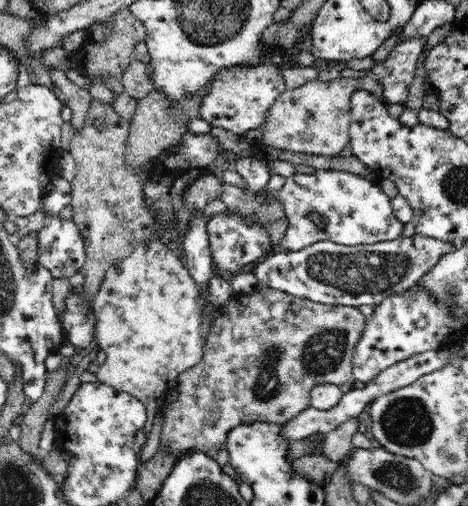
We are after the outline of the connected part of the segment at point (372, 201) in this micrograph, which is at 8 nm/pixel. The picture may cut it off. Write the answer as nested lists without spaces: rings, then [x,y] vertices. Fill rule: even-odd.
[[[316,169],[316,173],[294,173],[286,178],[284,185],[276,189],[269,202],[279,202],[284,208],[288,228],[282,241],[274,244],[275,250],[294,252],[302,250],[315,242],[332,241],[344,246],[373,245],[376,242],[392,241],[402,235],[404,223],[393,213],[391,199],[384,193],[378,179],[370,180],[346,171]],[[310,213],[318,213],[324,219],[324,228],[320,230],[309,218]]]

